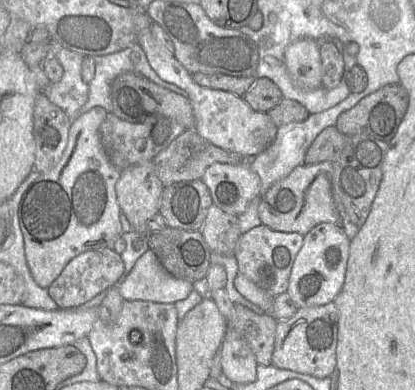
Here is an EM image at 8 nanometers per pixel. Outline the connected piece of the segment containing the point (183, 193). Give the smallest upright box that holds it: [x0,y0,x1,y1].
[159,179,212,231]

